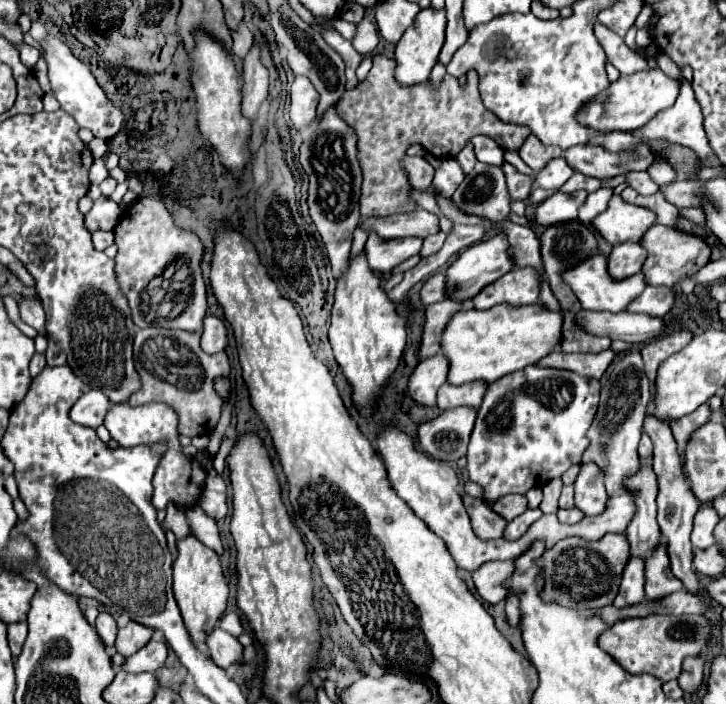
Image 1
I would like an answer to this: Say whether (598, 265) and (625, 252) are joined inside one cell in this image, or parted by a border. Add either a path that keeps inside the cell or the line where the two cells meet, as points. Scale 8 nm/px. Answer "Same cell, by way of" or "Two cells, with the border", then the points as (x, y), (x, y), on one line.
Two cells, with the border (608, 257), (608, 271), (614, 279), (625, 279), (626, 277), (631, 277), (632, 275), (641, 272)

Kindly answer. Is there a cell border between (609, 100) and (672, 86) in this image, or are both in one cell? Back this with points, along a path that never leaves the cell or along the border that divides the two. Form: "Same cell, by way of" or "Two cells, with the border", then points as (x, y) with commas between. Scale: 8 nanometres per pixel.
Same cell, by way of (640, 92)

